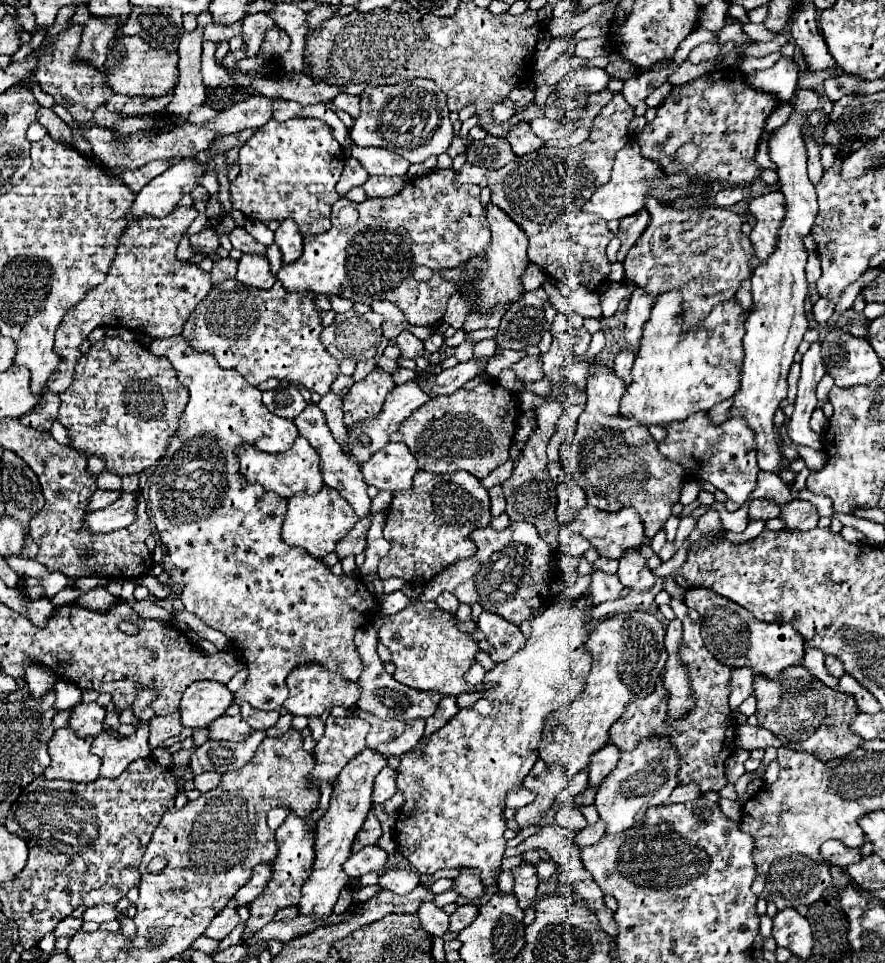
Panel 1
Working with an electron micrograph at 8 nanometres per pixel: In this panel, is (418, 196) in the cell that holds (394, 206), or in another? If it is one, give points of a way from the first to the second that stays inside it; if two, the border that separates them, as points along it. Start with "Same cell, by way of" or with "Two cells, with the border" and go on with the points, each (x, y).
Same cell, by way of (412, 207)

